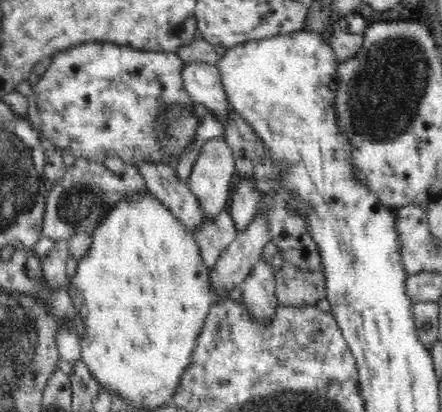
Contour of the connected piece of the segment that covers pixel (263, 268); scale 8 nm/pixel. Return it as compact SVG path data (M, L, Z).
M272 260L258 261L241 286L243 303L256 321L268 322L279 304Z

